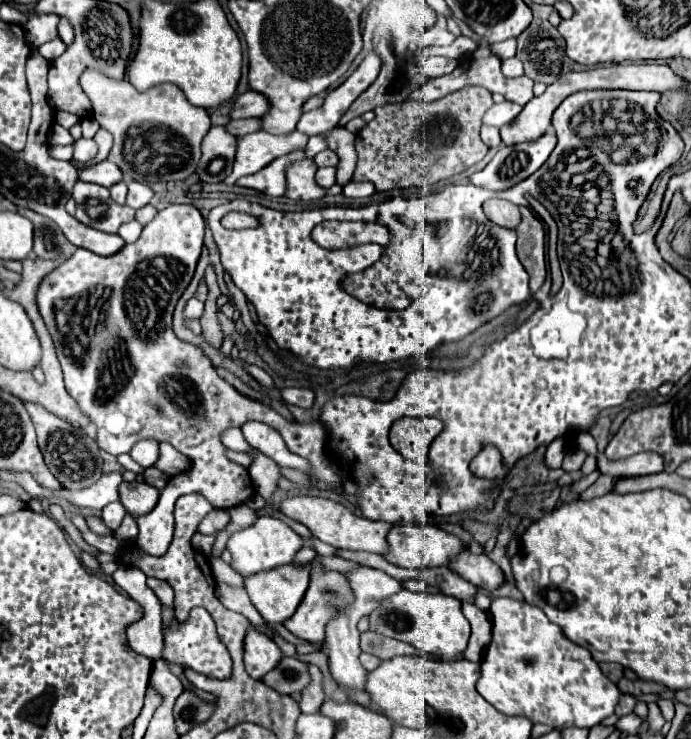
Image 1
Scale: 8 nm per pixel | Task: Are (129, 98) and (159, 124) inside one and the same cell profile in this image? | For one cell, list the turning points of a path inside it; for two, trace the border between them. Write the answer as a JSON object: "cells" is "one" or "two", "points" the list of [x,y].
{"cells":"one","points":[[145,114]]}

